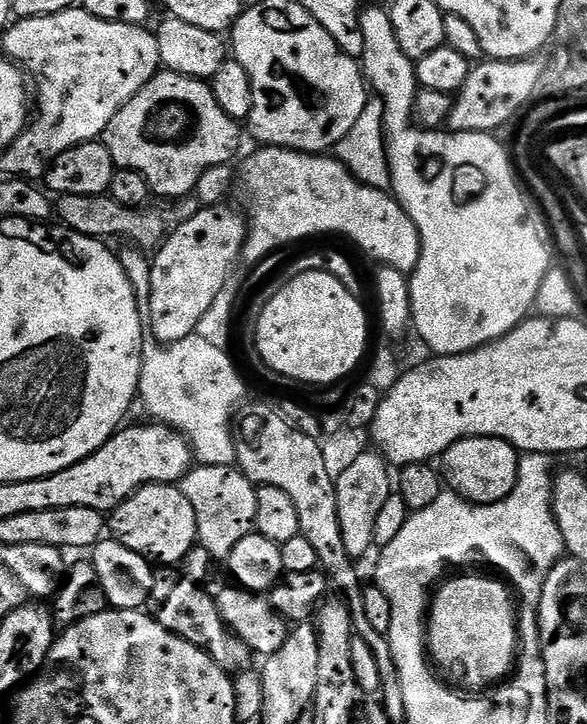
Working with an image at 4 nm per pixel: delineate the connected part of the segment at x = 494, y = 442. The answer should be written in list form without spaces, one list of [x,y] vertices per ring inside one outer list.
[[[471,436],[444,451],[442,476],[455,495],[469,504],[493,504],[506,498],[518,482],[520,456],[506,440],[493,436]]]

